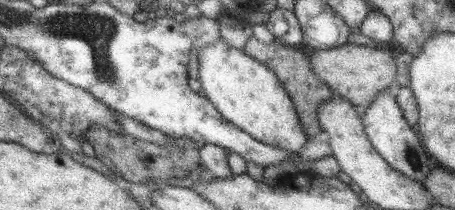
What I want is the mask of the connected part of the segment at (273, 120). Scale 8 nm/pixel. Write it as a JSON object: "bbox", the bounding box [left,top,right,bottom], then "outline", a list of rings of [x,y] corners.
{"bbox":[198,35,307,153],"outline":[[[226,35],[214,42],[211,46],[204,46],[198,50],[198,78],[206,98],[214,105],[218,114],[240,128],[242,132],[252,136],[258,142],[278,147],[294,153],[300,152],[300,149],[306,145],[307,136],[304,134],[304,128],[298,120],[295,108],[284,90],[283,84],[277,79],[277,76],[264,64],[258,60],[252,59],[244,54],[243,50],[232,48]]]}

